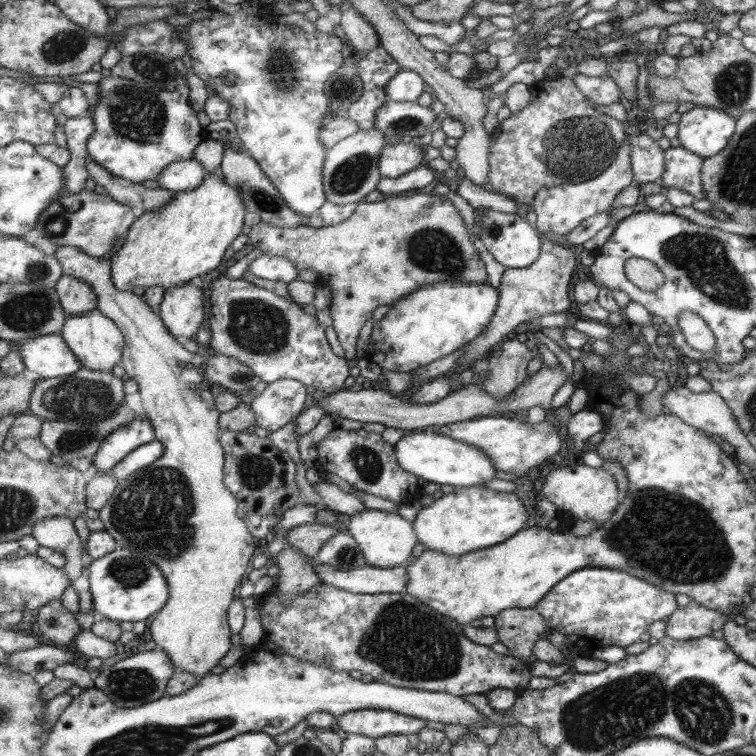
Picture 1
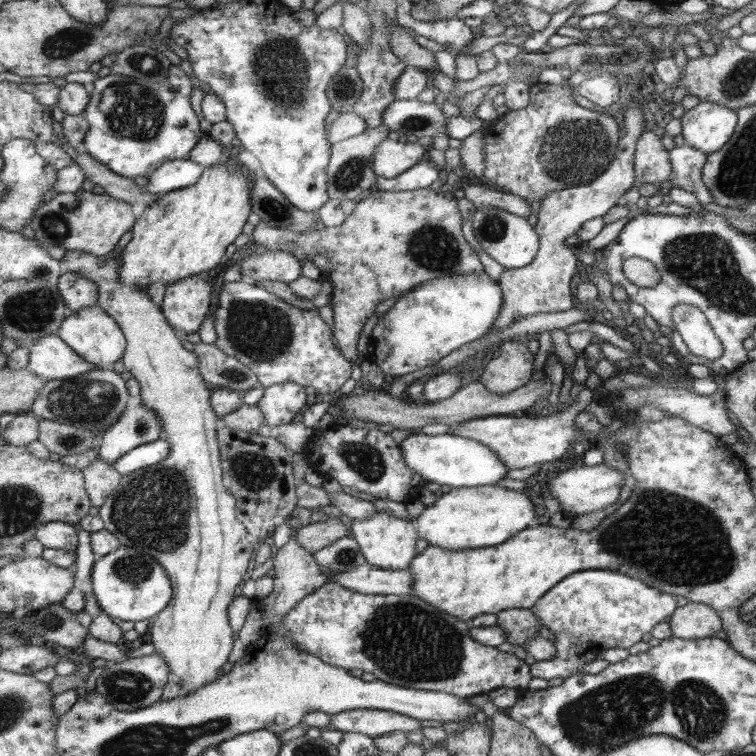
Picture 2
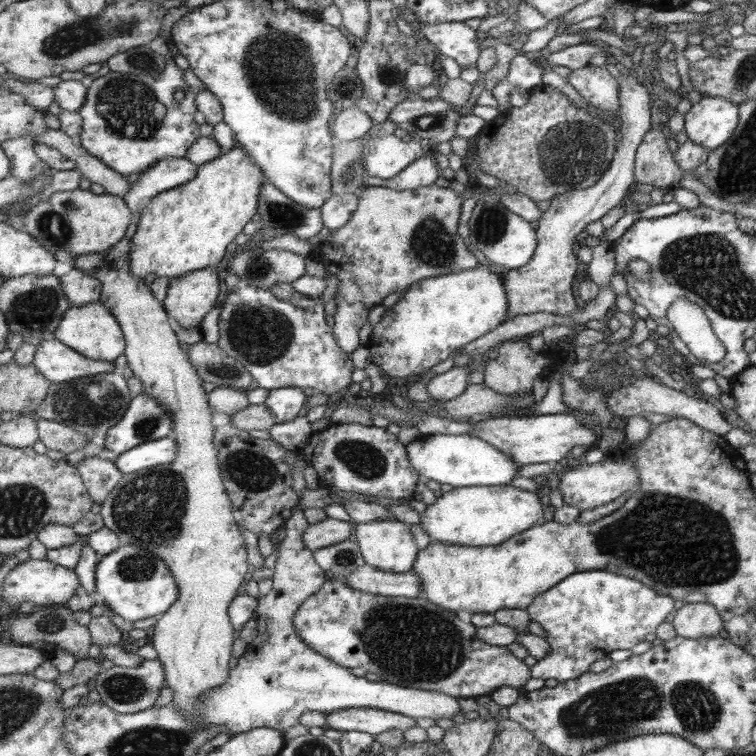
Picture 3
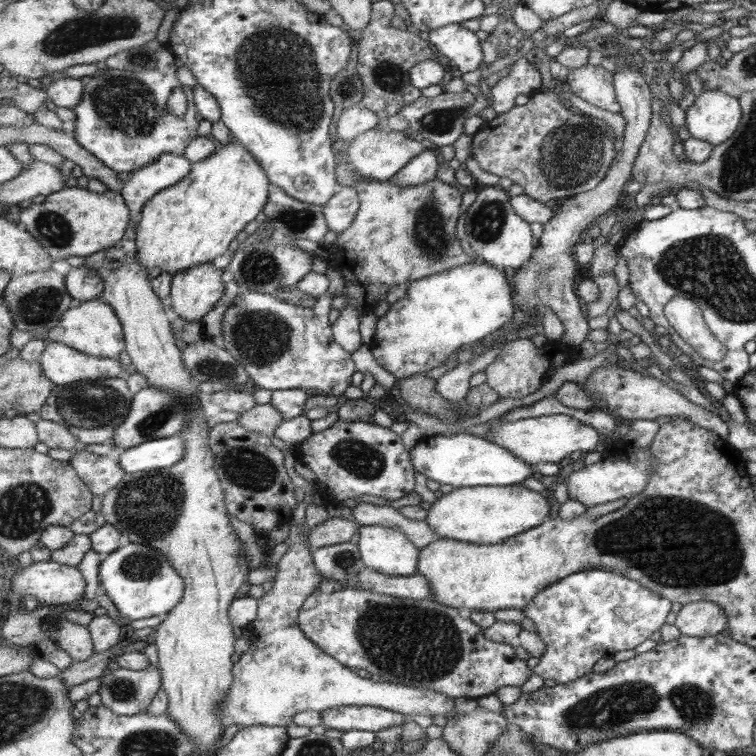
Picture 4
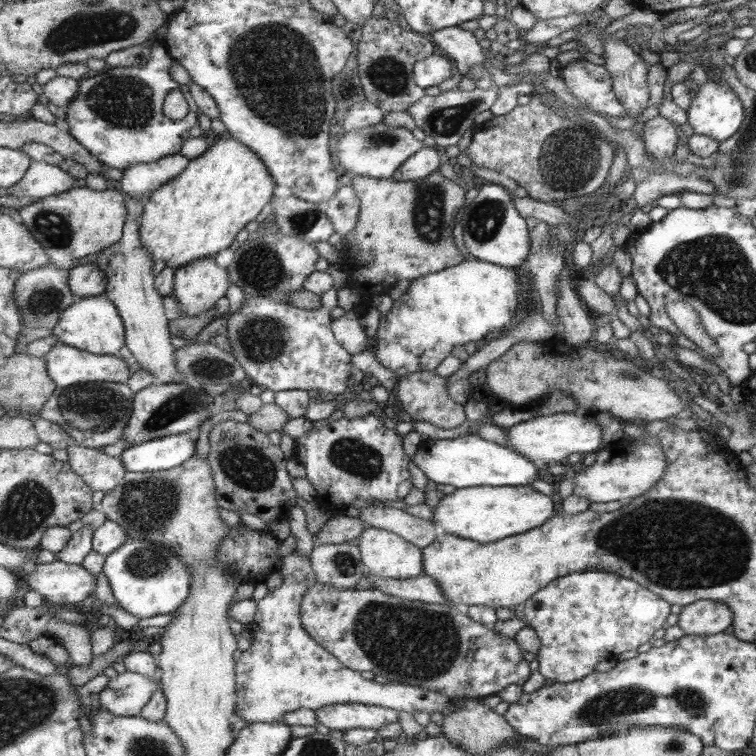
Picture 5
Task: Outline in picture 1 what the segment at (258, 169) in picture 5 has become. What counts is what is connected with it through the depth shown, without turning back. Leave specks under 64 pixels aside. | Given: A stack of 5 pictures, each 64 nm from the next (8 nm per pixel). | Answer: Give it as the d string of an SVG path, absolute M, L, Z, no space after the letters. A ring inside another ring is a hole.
M207 172L204 182L194 190L178 192L159 210L140 214L121 247L109 259L112 264L112 281L119 290L132 290L136 286L147 289L161 286L164 289L182 286L196 276L214 270L224 250L240 236L246 205L242 192L228 184L222 172Z

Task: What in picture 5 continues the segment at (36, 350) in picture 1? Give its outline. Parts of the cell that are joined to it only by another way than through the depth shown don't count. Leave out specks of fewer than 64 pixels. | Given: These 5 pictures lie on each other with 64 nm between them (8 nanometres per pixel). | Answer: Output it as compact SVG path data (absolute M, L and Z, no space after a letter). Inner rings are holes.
M57 342L45 356L47 372L64 388L98 381L126 383L132 376L120 356L98 356Z

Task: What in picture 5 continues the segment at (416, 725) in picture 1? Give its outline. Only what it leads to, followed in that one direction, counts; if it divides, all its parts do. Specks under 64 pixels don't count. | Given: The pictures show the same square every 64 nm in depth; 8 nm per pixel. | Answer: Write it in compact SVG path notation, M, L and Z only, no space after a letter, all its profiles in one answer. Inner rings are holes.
M334 704L315 710L319 724L332 730L350 731L351 728L378 730L399 720L398 711L366 704Z

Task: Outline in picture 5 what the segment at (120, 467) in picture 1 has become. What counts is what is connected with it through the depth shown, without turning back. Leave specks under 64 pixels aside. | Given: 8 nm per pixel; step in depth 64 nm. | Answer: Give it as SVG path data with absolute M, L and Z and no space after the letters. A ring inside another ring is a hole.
M191 433L162 436L130 446L120 454L125 471L158 473L180 467L196 452L196 436Z

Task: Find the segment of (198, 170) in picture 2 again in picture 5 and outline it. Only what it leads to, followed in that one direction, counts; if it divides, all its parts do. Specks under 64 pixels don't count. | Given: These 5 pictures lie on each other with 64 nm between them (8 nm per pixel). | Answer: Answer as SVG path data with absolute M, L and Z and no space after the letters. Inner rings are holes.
M181 153L176 156L164 156L156 162L141 162L126 168L123 171L122 180L116 186L130 198L150 196L153 186L164 185L174 180L181 172L187 169L191 160Z

